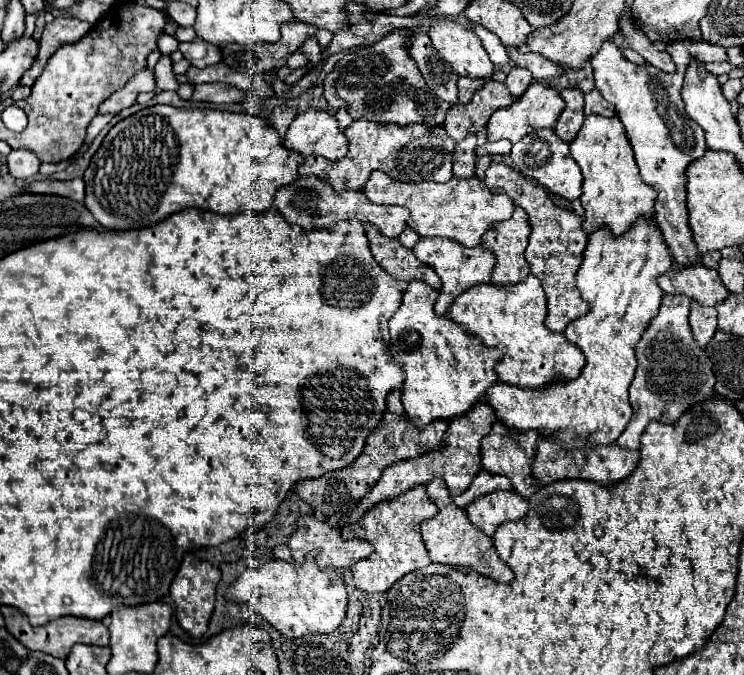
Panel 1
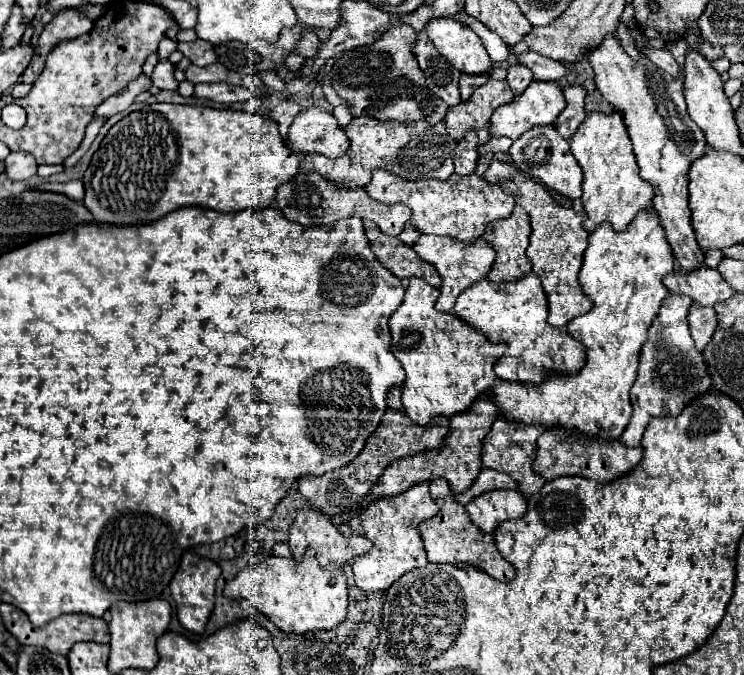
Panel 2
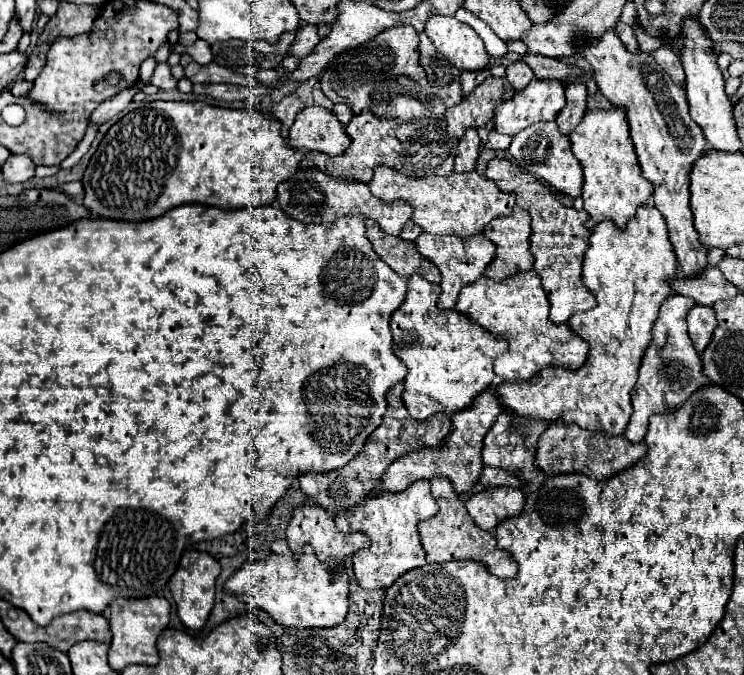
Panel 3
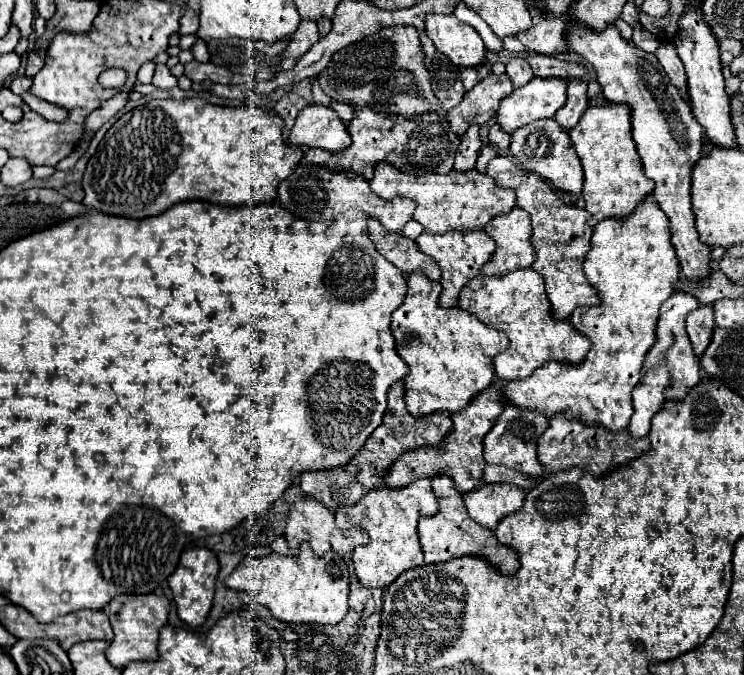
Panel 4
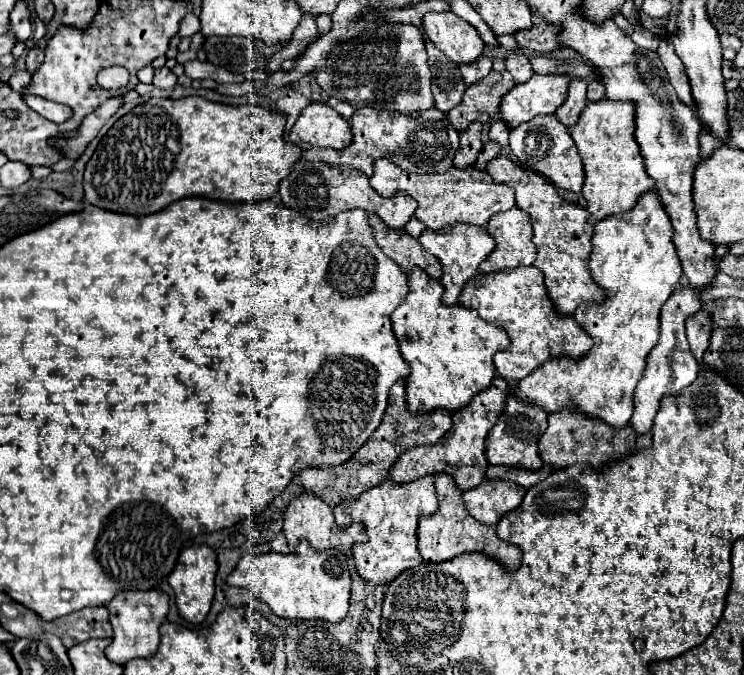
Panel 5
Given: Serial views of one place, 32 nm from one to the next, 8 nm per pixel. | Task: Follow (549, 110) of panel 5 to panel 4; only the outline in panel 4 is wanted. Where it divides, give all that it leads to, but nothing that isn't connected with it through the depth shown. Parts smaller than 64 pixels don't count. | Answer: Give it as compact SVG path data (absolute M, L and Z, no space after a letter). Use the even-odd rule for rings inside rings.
M532 78L528 86L516 88L496 110L496 122L502 132L516 132L528 122L554 118L556 110L566 104L566 80Z

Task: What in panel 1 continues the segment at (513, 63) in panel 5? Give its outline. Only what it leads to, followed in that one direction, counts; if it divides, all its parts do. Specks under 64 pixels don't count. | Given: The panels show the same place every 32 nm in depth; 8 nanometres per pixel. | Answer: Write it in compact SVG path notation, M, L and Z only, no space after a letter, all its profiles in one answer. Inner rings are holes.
M514 66L506 78L506 86L514 100L518 100L524 94L524 90L530 86L530 82L532 82L532 74L528 74L528 70L518 68L518 66Z

